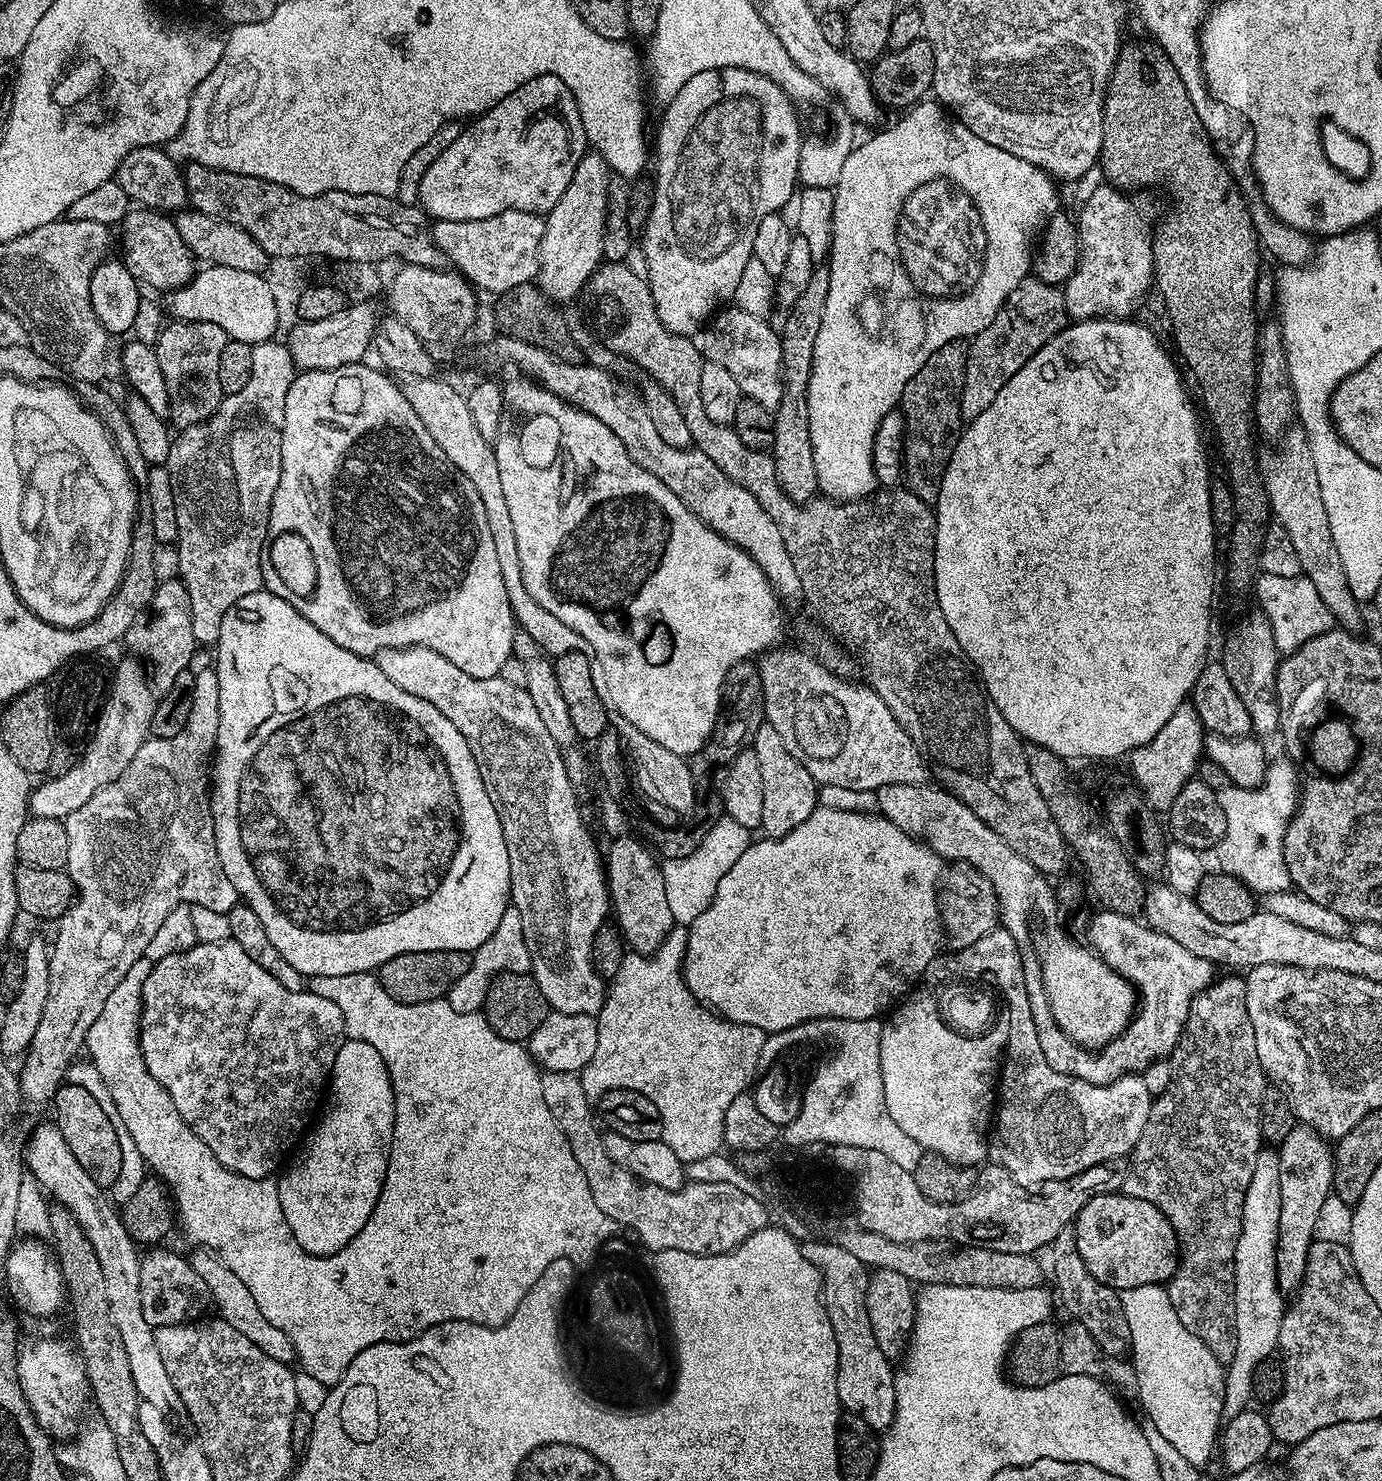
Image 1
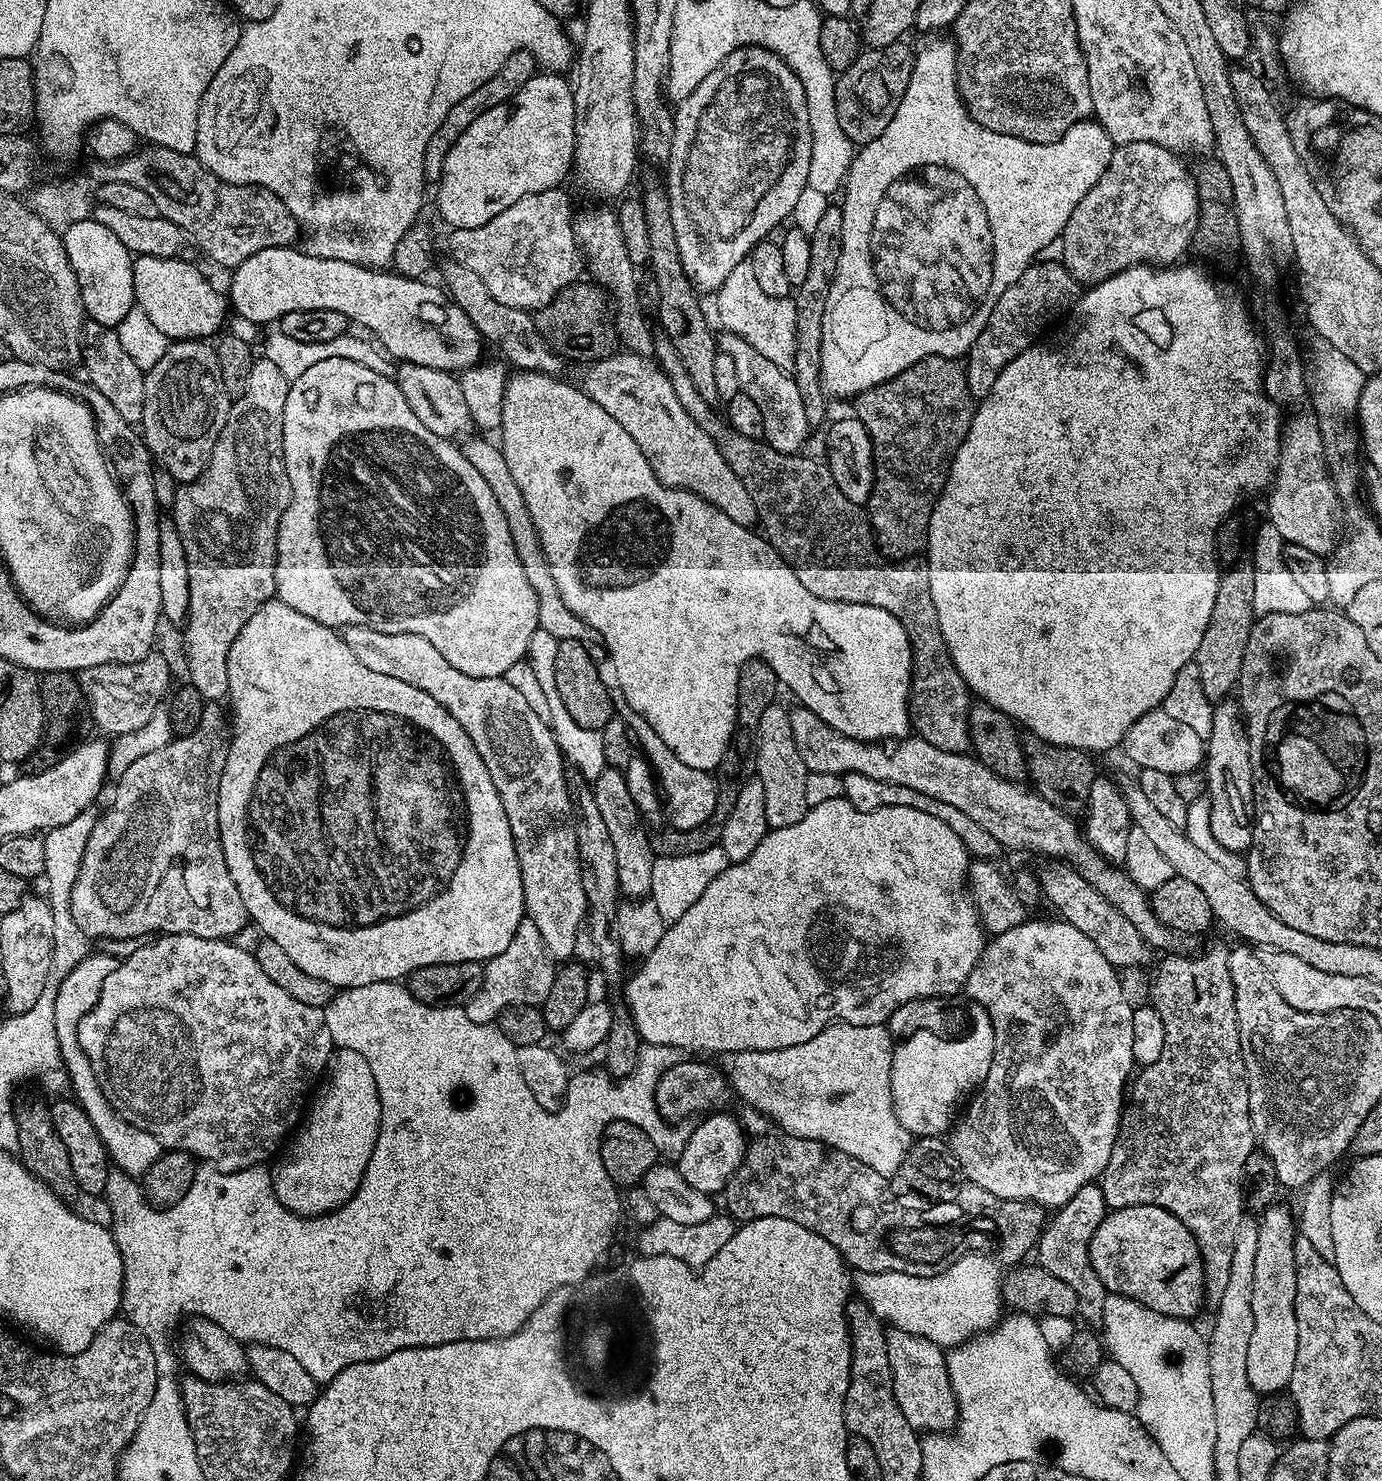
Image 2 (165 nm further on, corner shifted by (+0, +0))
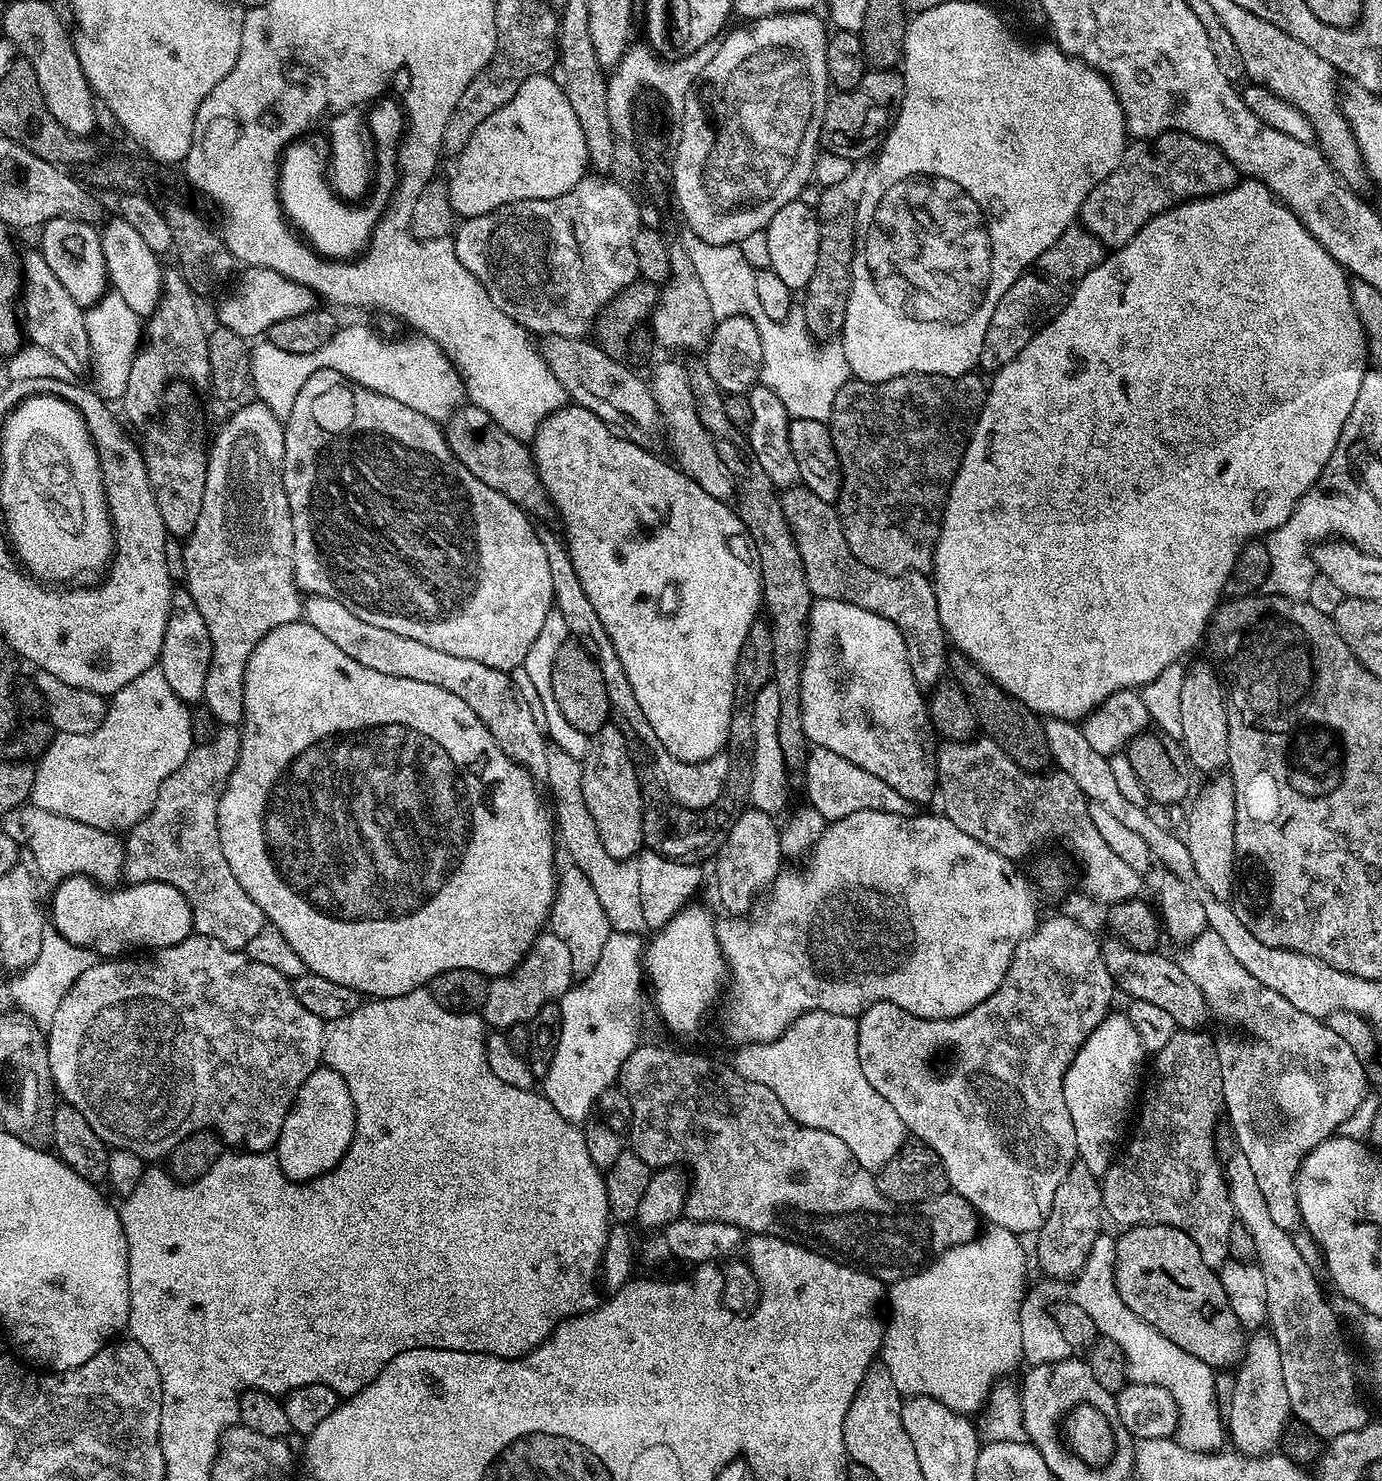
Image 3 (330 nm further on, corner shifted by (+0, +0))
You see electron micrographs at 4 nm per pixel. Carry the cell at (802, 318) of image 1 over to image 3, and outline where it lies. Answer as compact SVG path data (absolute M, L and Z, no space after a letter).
M867 159L855 161L848 177L821 191L820 204L815 208L820 223L818 266L814 266L814 278L810 278L807 288L803 289L802 307L808 333L816 342L835 341L844 330L846 302L850 298L852 281L852 259L856 253L858 206L862 202L862 190L866 190L869 171Z

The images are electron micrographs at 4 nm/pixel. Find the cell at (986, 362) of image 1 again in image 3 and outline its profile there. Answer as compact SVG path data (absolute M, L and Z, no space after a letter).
M1082 226L1067 228L1062 238L1042 253L1032 267L1016 279L1014 286L1006 290L1006 294L1002 294L994 310L994 318L990 318L990 326L986 326L986 342L982 342L979 367L985 368L988 374L994 374L1006 366L1006 362L1014 362L1014 358L1026 350L1028 343L1063 310L1078 282L1103 262L1105 255L1106 245L1094 238L1094 234Z

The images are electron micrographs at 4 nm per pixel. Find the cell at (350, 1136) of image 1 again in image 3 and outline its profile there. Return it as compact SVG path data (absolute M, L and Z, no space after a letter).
M315 1068L298 1090L292 1109L282 1122L282 1130L276 1139L274 1155L282 1174L291 1180L313 1180L326 1174L346 1154L356 1129L356 1111L350 1098L350 1090L332 1068Z

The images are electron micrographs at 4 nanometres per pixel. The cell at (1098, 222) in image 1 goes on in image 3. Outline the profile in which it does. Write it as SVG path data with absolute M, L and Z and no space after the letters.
M1163 132L1151 140L1133 139L1124 150L1124 161L1102 183L1094 186L1094 190L1090 190L1086 202L1082 202L1078 220L1084 229L1094 234L1094 238L1115 250L1133 240L1138 230L1142 230L1142 226L1146 226L1152 216L1162 214L1176 204L1194 200L1197 196L1213 196L1230 190L1241 179L1234 162L1230 162L1226 154L1222 154L1222 150L1210 142L1202 142L1202 138L1194 138L1185 132Z

